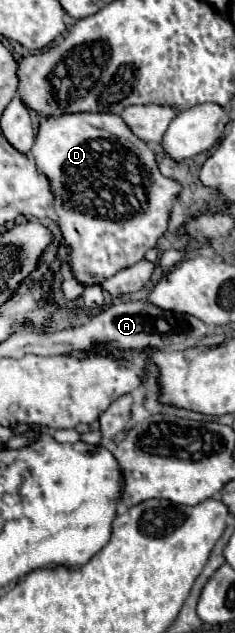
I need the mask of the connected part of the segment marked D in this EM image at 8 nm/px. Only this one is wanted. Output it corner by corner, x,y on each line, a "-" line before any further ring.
71,113
71,115
61,115
61,117
49,117
49,119
45,117
45,119
39,121
39,133
35,137
35,145
33,145
31,153
35,157
39,173
43,173
49,179
49,187
53,191
53,211
57,213
57,225
61,229
63,243
69,249
71,273
73,273
73,277
79,283
83,283
83,285
93,285
93,283
101,285
105,279
113,277
121,269
131,267
137,261
141,261
145,257
145,253
151,247
155,247
157,241
165,235
167,225
169,225
169,217
171,217
171,211
173,211
173,205
175,205
175,201
177,201
177,197
179,197
183,187
181,187
179,181
161,175
153,149
145,141
137,139
137,135
133,135
133,131
129,131
129,127
125,127
125,121
119,115
113,115
113,113

